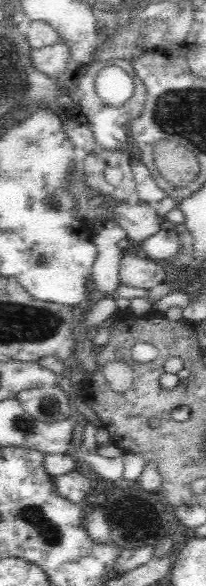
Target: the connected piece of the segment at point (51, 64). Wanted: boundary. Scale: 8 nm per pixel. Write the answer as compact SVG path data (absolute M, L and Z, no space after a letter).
M58 41L50 46L32 50L32 63L42 73L45 73L52 80L64 73L69 64L72 48L66 42Z

